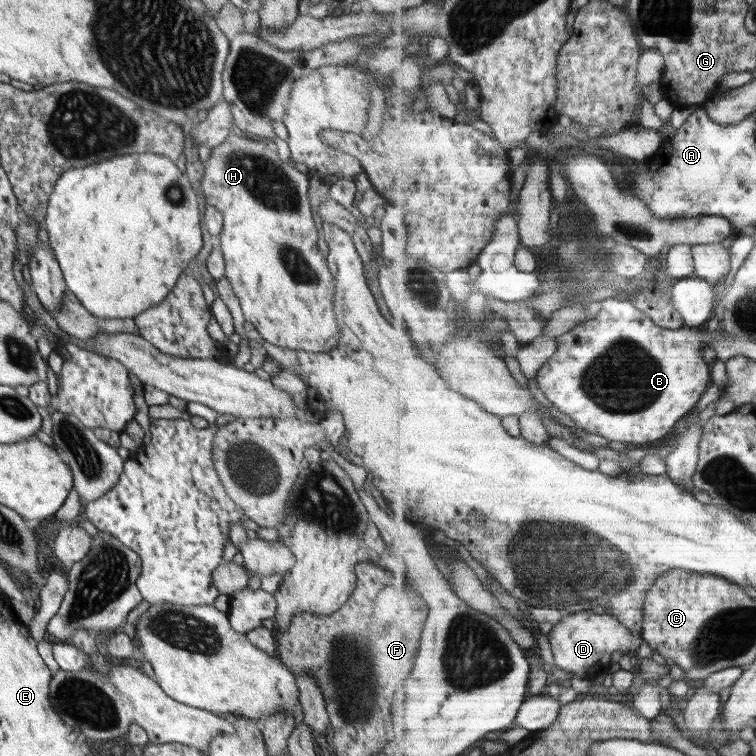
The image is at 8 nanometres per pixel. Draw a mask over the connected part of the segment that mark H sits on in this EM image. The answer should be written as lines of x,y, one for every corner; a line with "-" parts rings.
234,135
212,148
212,155
203,163
202,194
222,212
220,250
224,256
225,276
232,285
242,312
254,324
266,342
282,349
326,353
332,351
341,337
341,328
334,314
336,282
326,259
318,250
318,230
308,199
309,176
280,159
274,145

